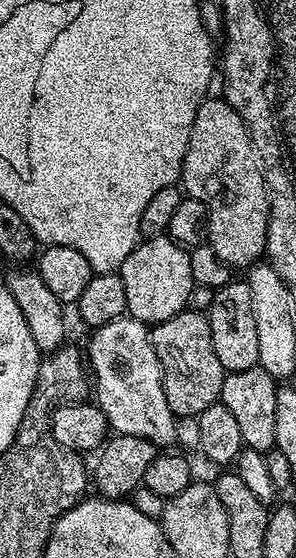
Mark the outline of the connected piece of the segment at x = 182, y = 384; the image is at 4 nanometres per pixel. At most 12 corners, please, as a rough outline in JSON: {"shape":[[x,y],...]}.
{"shape":[[204,312],[152,326],[174,417],[218,404],[225,368]]}

